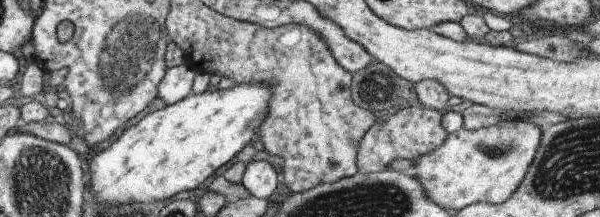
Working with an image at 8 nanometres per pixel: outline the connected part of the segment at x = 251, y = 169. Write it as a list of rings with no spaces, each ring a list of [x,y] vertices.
[[[250,160],[245,163],[240,185],[248,195],[272,201],[277,188],[277,174],[266,160]]]

